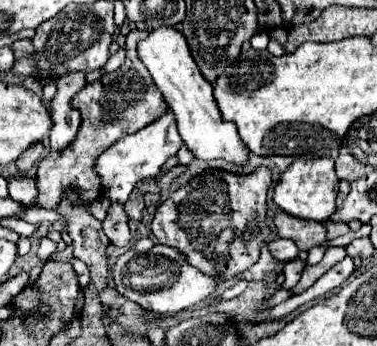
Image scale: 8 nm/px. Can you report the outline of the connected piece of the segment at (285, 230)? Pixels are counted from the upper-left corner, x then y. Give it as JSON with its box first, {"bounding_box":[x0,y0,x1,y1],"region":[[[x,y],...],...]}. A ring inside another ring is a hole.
{"bounding_box":[275,211,329,251],"region":[[[285,211],[275,213],[275,225],[277,225],[277,233],[285,239],[293,239],[301,251],[323,247],[329,241],[323,223],[311,223],[309,219],[295,219]]]}

